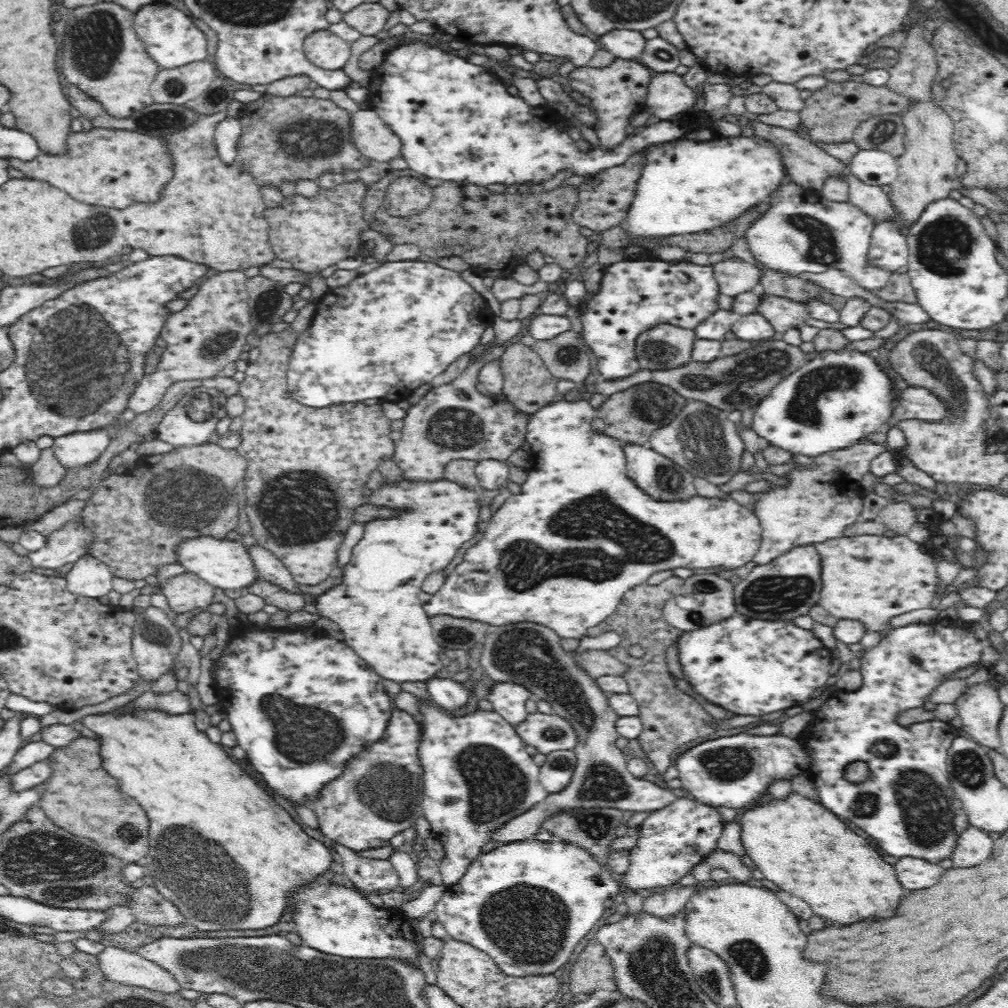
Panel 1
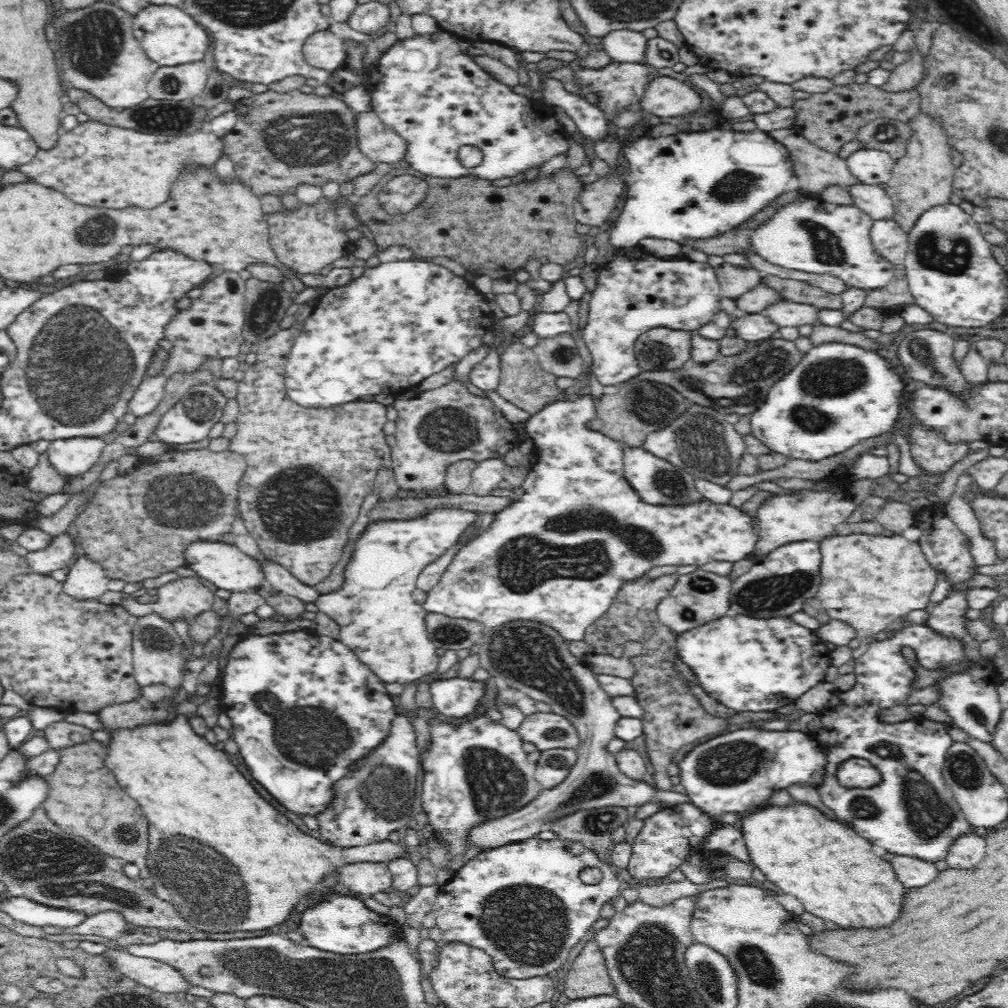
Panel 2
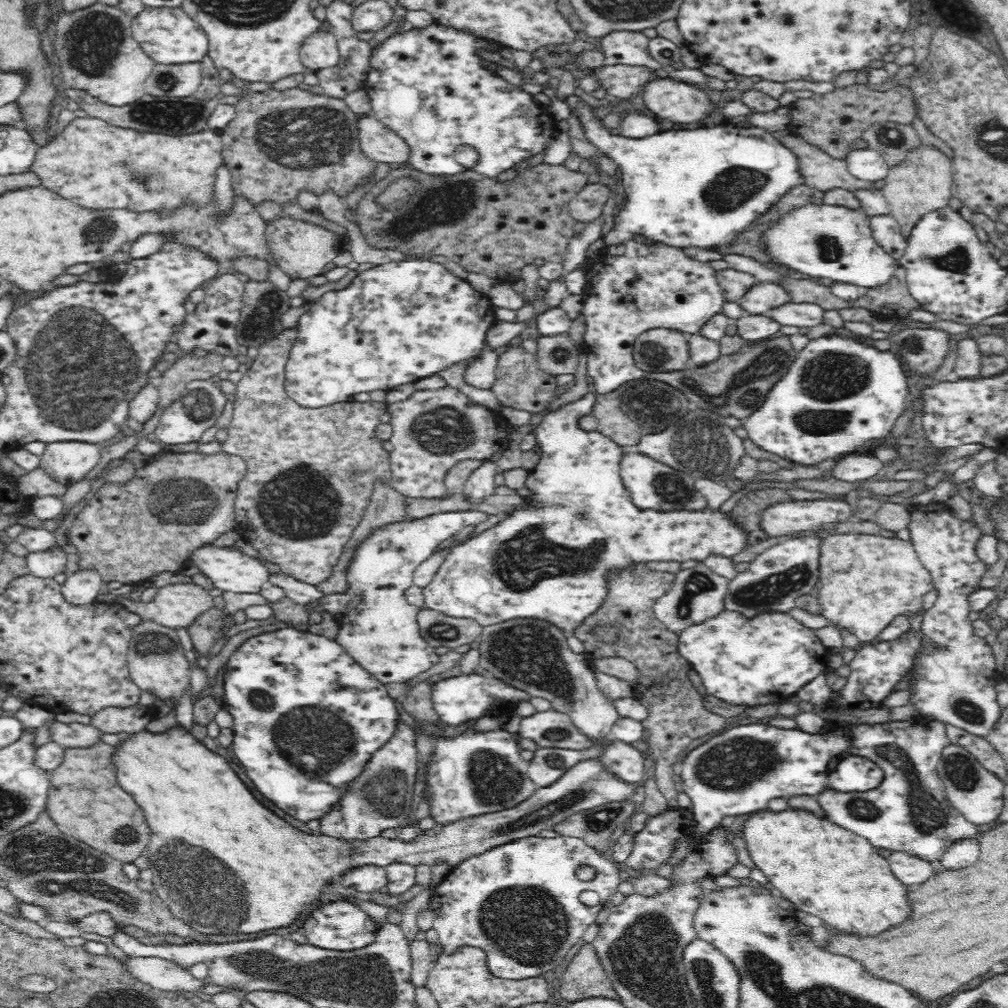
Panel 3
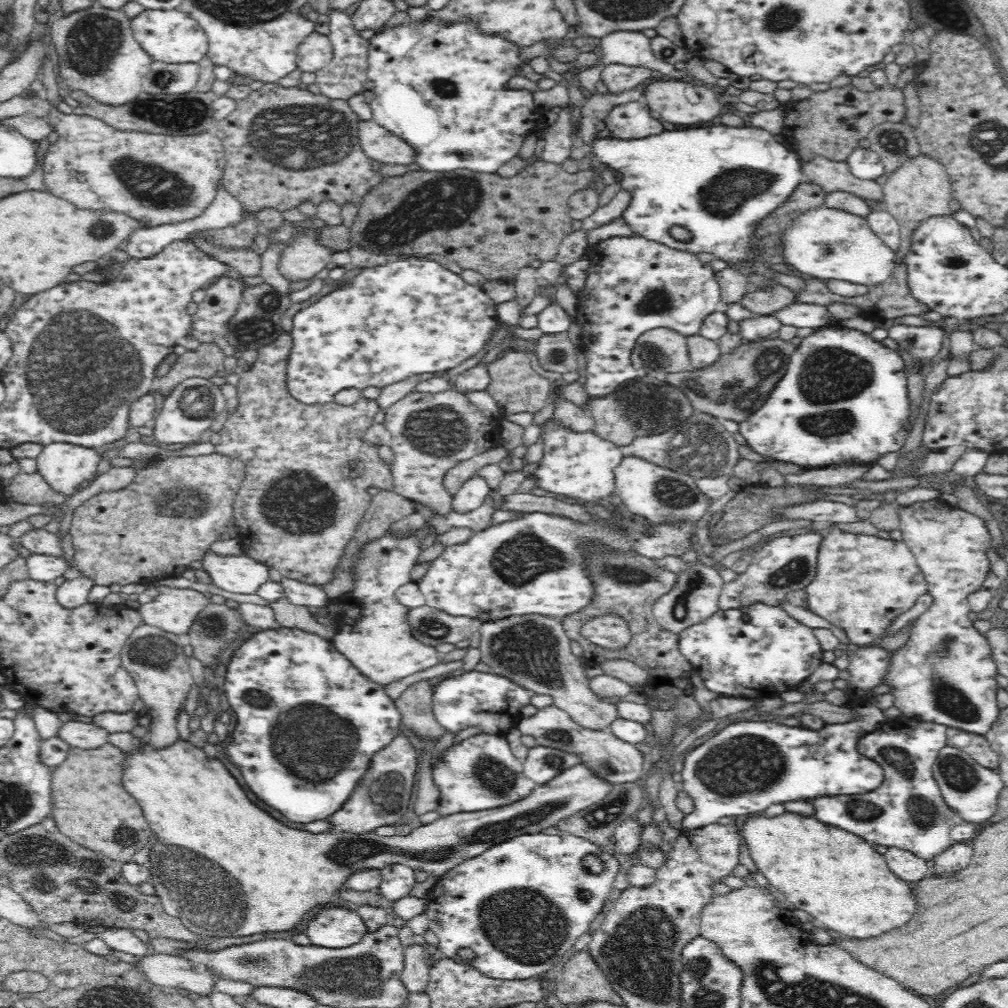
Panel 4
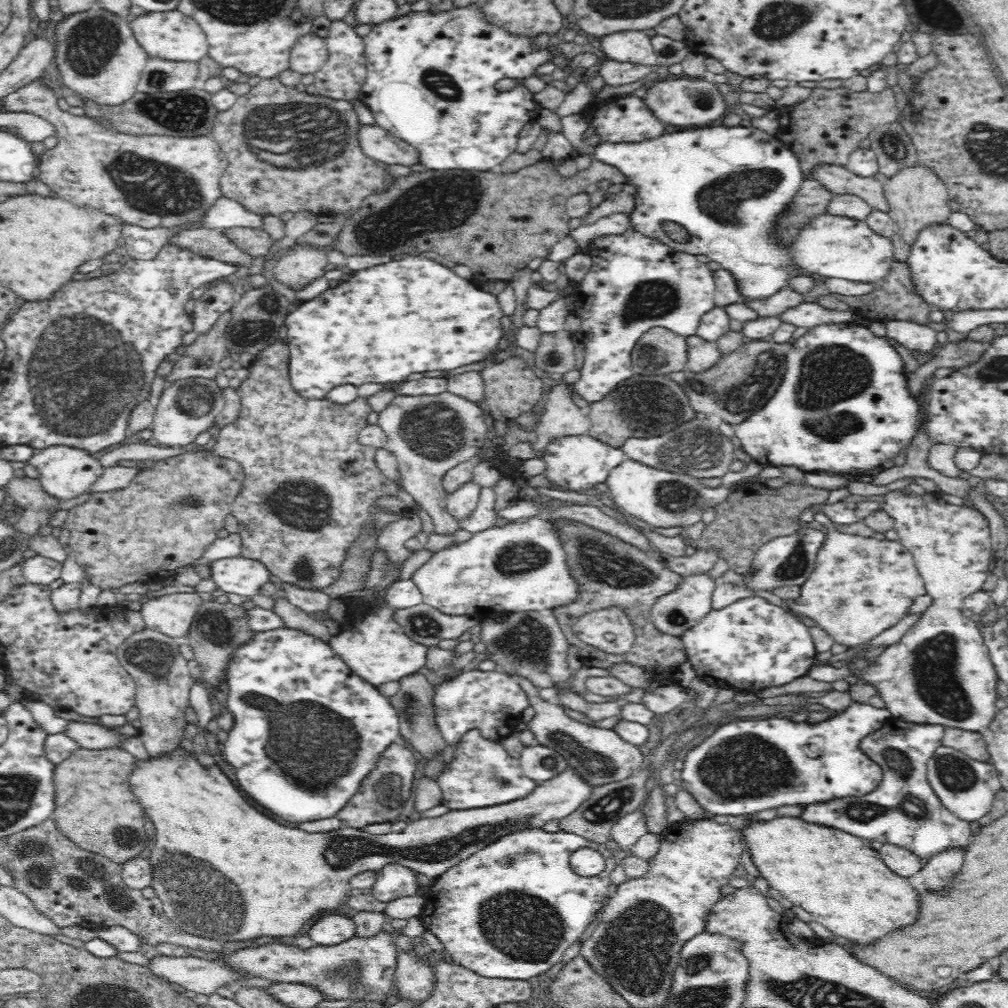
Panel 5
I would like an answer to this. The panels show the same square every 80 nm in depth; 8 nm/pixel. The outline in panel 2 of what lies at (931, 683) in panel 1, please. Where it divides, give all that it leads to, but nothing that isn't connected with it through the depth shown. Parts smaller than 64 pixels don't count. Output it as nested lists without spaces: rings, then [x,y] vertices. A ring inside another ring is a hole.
[[[906,624],[892,638],[874,640],[864,654],[854,659],[852,686],[844,692],[833,691],[822,712],[816,712],[822,714],[824,724],[816,736],[820,736],[820,740],[830,740],[832,746],[840,746],[832,752],[832,756],[828,756],[828,780],[820,784],[820,800],[834,812],[838,822],[852,828],[872,844],[894,854],[935,863],[944,860],[956,839],[975,832],[940,774],[940,764],[944,762],[947,748],[953,744],[946,730],[947,724],[921,716],[884,724],[874,715],[880,708],[902,704],[905,696],[913,690],[911,681],[915,672],[912,662],[908,662],[902,654],[902,648],[910,648],[916,664],[925,669],[930,669],[938,660],[953,660],[959,653],[952,639],[936,638],[923,624]],[[852,756],[868,760],[880,769],[883,780],[876,788],[838,788],[836,780],[832,780],[832,772],[836,772],[836,766]]]

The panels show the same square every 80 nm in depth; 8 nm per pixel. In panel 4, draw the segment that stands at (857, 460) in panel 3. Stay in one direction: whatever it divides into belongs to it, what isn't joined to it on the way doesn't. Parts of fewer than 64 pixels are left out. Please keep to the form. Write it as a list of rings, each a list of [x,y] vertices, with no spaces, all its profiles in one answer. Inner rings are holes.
[[[848,465],[847,467],[826,467],[825,469],[808,469],[802,474],[786,474],[786,484],[804,486],[842,486],[858,480],[866,473],[869,466]]]

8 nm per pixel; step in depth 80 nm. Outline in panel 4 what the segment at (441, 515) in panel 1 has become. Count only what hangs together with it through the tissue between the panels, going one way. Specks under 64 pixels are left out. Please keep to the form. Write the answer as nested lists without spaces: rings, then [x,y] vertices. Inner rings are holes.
[[[494,489],[486,492],[488,497],[485,498],[476,510],[467,512],[466,514],[458,514],[452,511],[447,519],[438,519],[426,524],[422,530],[410,533],[410,537],[402,538],[400,535],[393,534],[379,538],[377,541],[367,544],[362,550],[362,558],[358,564],[355,573],[357,581],[355,589],[351,593],[345,593],[342,598],[331,600],[343,605],[344,622],[350,626],[359,626],[364,624],[366,632],[336,632],[331,638],[331,643],[336,650],[350,660],[350,664],[360,672],[366,679],[376,684],[390,684],[396,682],[405,676],[410,676],[414,672],[420,672],[429,666],[437,664],[438,652],[434,647],[414,639],[408,631],[408,623],[404,612],[407,608],[394,601],[394,590],[411,580],[410,572],[415,565],[417,556],[421,549],[418,547],[419,538],[421,538],[429,528],[435,530],[436,533],[444,533],[448,526],[457,527],[464,526],[470,528],[472,532],[480,532],[481,530],[496,525],[493,519],[494,511],[496,511],[496,503],[493,497],[496,495]]]

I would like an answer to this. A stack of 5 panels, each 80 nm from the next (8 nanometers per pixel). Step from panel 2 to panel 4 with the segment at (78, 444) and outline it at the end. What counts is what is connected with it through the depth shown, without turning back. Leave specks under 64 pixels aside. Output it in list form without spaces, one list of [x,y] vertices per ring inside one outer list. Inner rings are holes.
[[[54,443],[42,447],[34,461],[48,487],[68,498],[82,490],[88,480],[96,478],[101,457],[80,445]]]

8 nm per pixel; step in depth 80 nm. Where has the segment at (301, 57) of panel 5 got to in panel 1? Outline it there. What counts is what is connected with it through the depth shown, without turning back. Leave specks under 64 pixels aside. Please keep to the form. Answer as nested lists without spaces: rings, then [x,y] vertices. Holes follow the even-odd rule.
[[[328,29],[319,30],[307,36],[303,51],[314,66],[326,71],[340,70],[350,57],[350,42]]]

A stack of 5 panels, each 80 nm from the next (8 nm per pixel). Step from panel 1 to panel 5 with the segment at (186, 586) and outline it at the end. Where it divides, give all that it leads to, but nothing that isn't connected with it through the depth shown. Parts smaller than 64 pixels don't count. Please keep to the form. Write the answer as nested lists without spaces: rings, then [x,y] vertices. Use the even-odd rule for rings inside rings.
[[[173,593],[142,603],[139,611],[146,628],[170,639],[186,638],[202,602],[198,593]]]

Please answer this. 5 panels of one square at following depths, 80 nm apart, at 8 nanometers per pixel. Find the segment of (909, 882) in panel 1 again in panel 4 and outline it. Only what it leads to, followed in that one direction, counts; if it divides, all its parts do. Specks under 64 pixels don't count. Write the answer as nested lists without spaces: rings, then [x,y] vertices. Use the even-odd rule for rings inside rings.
[[[892,846],[892,848],[886,848],[884,858],[886,858],[890,870],[896,876],[900,876],[902,880],[914,882],[914,880],[920,880],[922,876],[927,876],[927,860],[916,856],[913,852]]]

